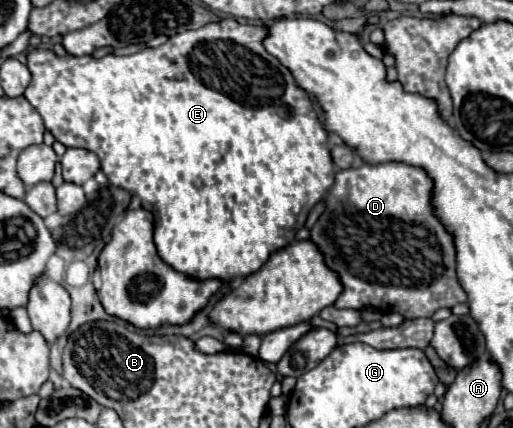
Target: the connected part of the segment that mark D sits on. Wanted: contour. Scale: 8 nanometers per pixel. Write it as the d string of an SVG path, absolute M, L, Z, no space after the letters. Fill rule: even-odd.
M363 163L361 167L351 167L351 169L345 169L345 171L337 171L335 185L331 187L331 191L327 195L327 209L319 217L319 221L311 227L311 241L317 243L319 251L325 255L327 265L333 271L337 271L337 275L341 277L341 283L343 283L343 293L335 301L337 309L365 309L365 307L371 307L371 309L377 309L381 313L401 313L405 319L417 319L417 317L431 317L441 307L451 309L457 303L467 303L467 293L463 291L463 287L457 279L457 273L455 273L455 265L457 265L455 239L445 229L441 219L435 215L431 193L433 193L433 179L427 175L427 171L421 169L421 167L407 165L407 163L375 163L375 165L373 163Z

